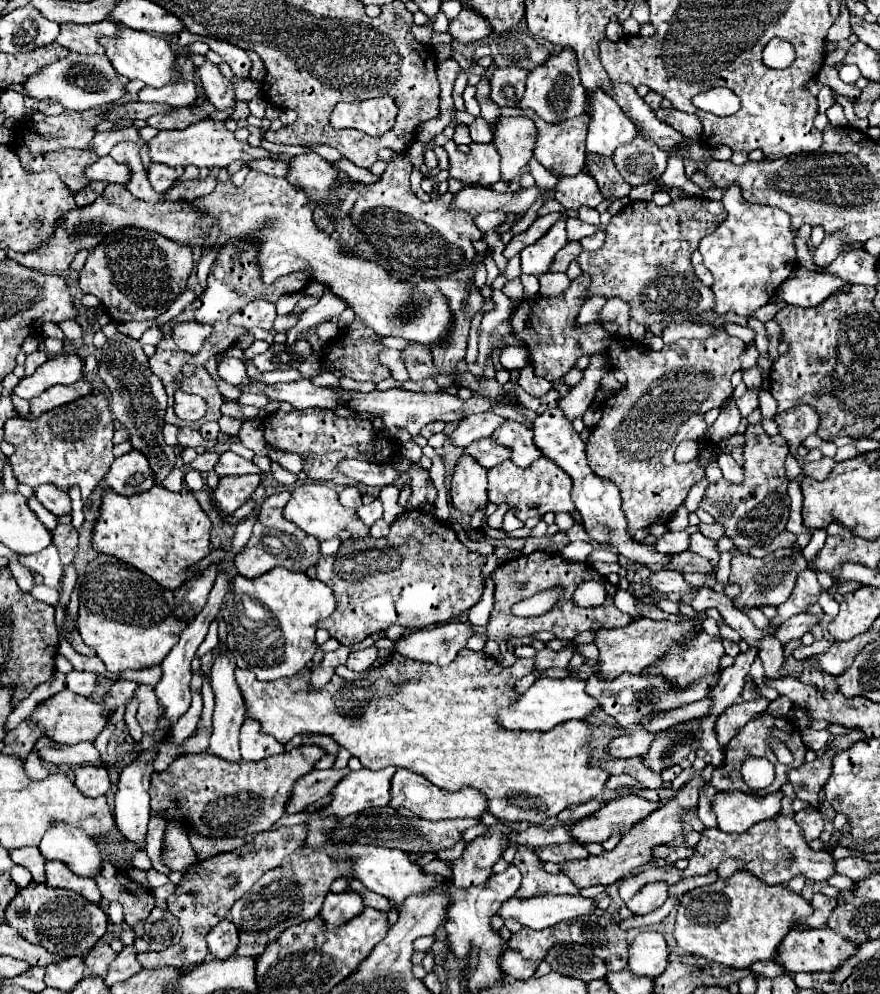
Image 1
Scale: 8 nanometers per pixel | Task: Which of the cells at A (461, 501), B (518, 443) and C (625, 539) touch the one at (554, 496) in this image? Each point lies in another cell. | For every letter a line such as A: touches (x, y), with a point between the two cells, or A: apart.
A: touches (487, 485)
B: touches (524, 467)
C: touches (567, 475)

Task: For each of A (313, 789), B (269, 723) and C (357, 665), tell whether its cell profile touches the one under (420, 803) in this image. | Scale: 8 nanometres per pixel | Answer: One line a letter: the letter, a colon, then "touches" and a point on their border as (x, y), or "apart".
A: apart
B: touches (447, 789)
C: apart

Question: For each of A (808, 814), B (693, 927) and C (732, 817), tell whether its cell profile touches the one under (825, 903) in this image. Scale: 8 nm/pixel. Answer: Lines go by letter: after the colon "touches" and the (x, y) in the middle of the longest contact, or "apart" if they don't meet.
A: apart
B: touches (808, 915)
C: apart

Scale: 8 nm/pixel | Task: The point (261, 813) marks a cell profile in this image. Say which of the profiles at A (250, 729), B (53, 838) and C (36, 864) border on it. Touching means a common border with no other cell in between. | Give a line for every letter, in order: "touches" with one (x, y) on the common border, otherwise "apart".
A: touches (263, 758)
B: apart
C: apart

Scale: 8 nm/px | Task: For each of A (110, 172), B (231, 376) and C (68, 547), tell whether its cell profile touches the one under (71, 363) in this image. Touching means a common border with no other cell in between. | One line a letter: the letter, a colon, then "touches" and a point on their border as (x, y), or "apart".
A: apart
B: apart
C: apart

